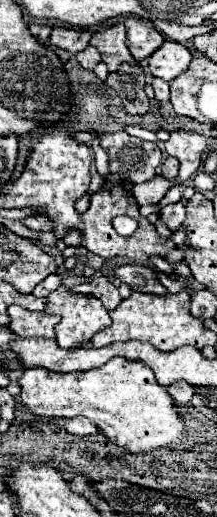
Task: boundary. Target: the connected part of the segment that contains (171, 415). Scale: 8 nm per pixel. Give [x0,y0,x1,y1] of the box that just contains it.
[19,357,185,453]

